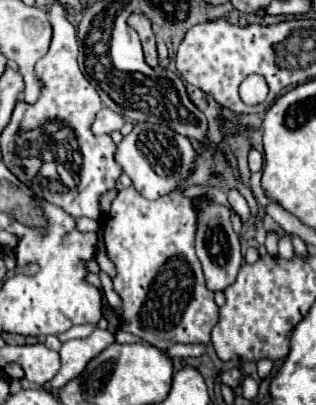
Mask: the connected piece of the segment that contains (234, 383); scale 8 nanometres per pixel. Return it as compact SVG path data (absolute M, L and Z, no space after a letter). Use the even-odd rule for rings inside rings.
M237 367L221 373L221 383L227 385L227 387L231 387L231 389L237 389L239 387L239 381L241 381L241 373L239 373Z

